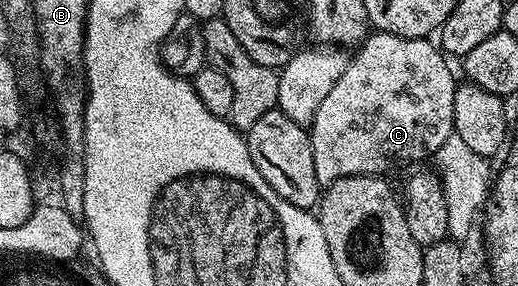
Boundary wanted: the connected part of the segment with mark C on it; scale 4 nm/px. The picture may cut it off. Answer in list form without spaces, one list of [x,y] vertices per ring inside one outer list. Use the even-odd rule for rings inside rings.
[[[376,31],[355,51],[334,89],[330,89],[322,105],[318,105],[318,113],[314,113],[314,121],[310,124],[314,173],[321,185],[355,175],[387,176],[387,171],[403,163],[416,163],[427,155],[428,158],[435,156],[440,146],[454,134],[454,93],[458,79],[452,76],[443,50],[431,38],[411,39]]]

